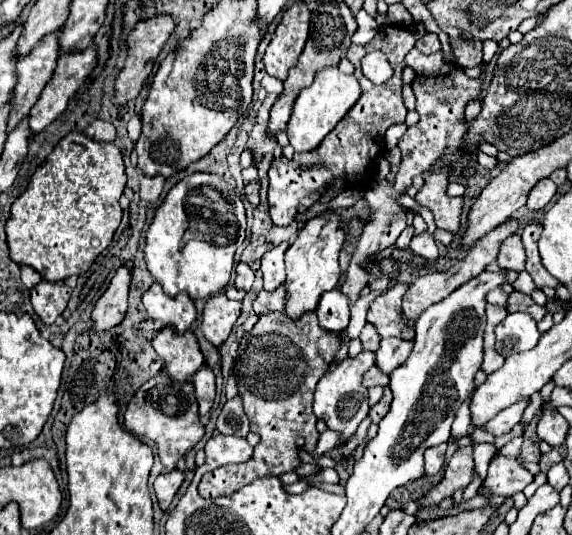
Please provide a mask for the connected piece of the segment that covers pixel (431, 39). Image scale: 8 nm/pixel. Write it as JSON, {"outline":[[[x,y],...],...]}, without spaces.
{"outline":[[[423,34],[419,40],[417,40],[417,50],[421,50],[423,54],[435,54],[439,52],[441,44],[439,44],[439,38],[437,34]]]}

